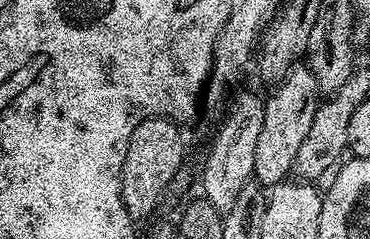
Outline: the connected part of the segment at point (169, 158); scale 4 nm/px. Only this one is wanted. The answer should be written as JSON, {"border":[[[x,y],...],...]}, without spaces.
{"border":[[[148,117],[133,129],[131,143],[127,143],[127,159],[123,159],[121,198],[130,213],[138,218],[147,216],[160,203],[161,192],[164,194],[173,176],[182,172],[185,141],[177,129],[180,128],[168,117]]]}

